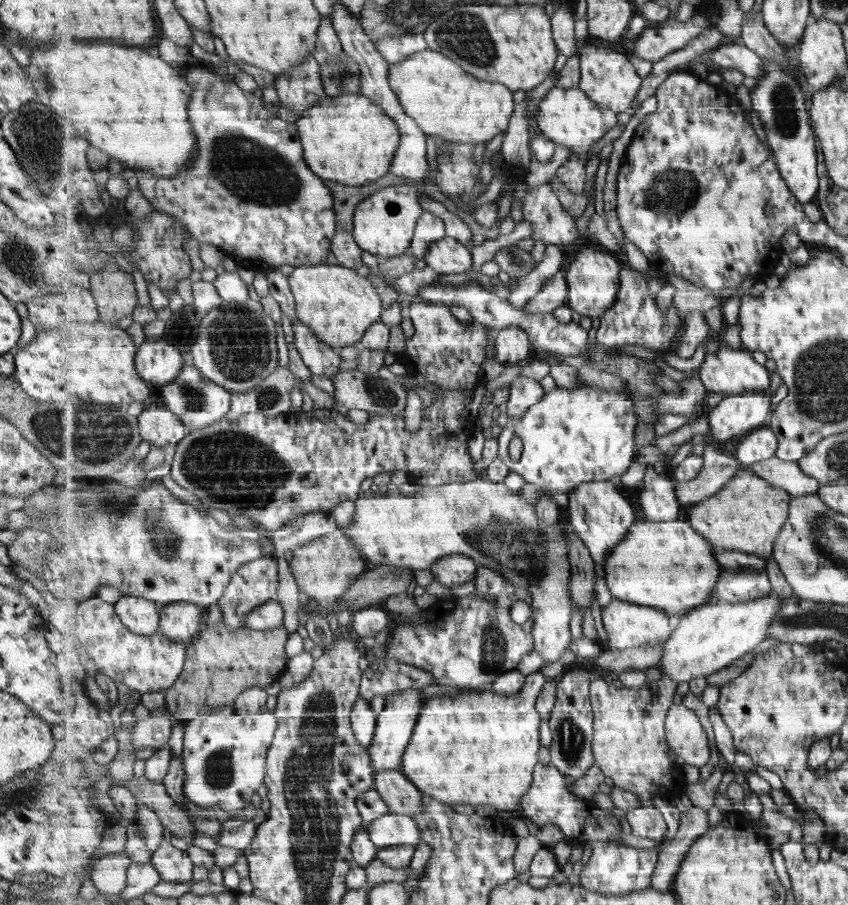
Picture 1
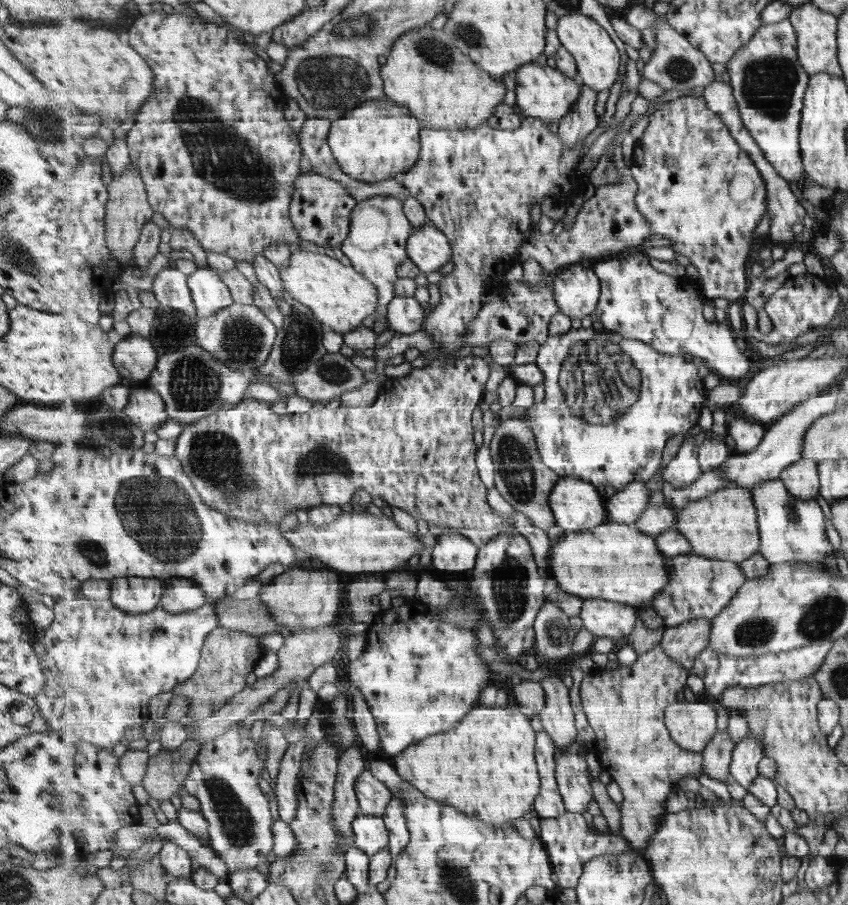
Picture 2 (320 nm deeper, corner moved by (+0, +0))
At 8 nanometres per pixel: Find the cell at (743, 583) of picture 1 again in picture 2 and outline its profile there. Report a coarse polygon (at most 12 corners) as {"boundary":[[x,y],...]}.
{"boundary":[[667,557],[650,604],[676,627],[719,616],[749,580],[742,566]]}

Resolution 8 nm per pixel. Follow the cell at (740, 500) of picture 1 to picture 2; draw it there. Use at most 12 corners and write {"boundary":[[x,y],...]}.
{"boundary":[[727,486],[681,510],[691,554],[760,552],[752,489]]}

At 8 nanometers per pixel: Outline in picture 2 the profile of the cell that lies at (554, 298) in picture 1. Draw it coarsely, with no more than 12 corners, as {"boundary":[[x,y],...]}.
{"boundary":[[434,359],[366,407],[244,398],[184,424],[206,500],[367,490],[441,528],[517,533],[478,469],[493,364]]}

